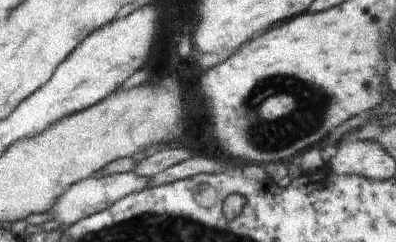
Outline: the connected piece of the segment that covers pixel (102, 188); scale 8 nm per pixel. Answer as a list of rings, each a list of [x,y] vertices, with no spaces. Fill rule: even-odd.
[[[134,171],[127,173],[110,173],[109,175],[95,175],[75,182],[68,190],[65,190],[50,210],[53,219],[61,224],[71,225],[80,219],[89,217],[94,213],[110,208],[115,202],[128,195],[140,192],[149,186],[152,177],[140,176]]]

